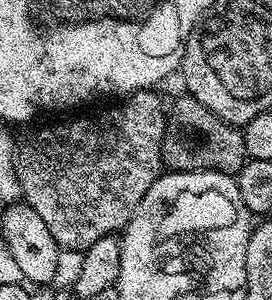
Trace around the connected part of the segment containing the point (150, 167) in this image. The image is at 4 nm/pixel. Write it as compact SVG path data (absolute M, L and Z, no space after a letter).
M156 89L136 90L133 94L128 95L118 106L113 106L110 110L105 110L102 114L97 114L94 118L73 118L70 122L57 122L54 126L41 126L25 142L25 147L20 147L19 161L16 163L17 179L21 185L21 198L24 205L30 206L35 212L39 212L43 224L47 224L51 236L55 236L58 247L62 251L77 250L83 252L95 244L95 240L103 240L103 236L108 234L117 234L124 231L125 225L131 220L135 208L147 196L147 188L155 184L155 180L160 178L163 173L163 163L161 160L161 149L163 148L163 136L165 135L165 115L167 113L166 103L161 103L161 98L157 95Z

